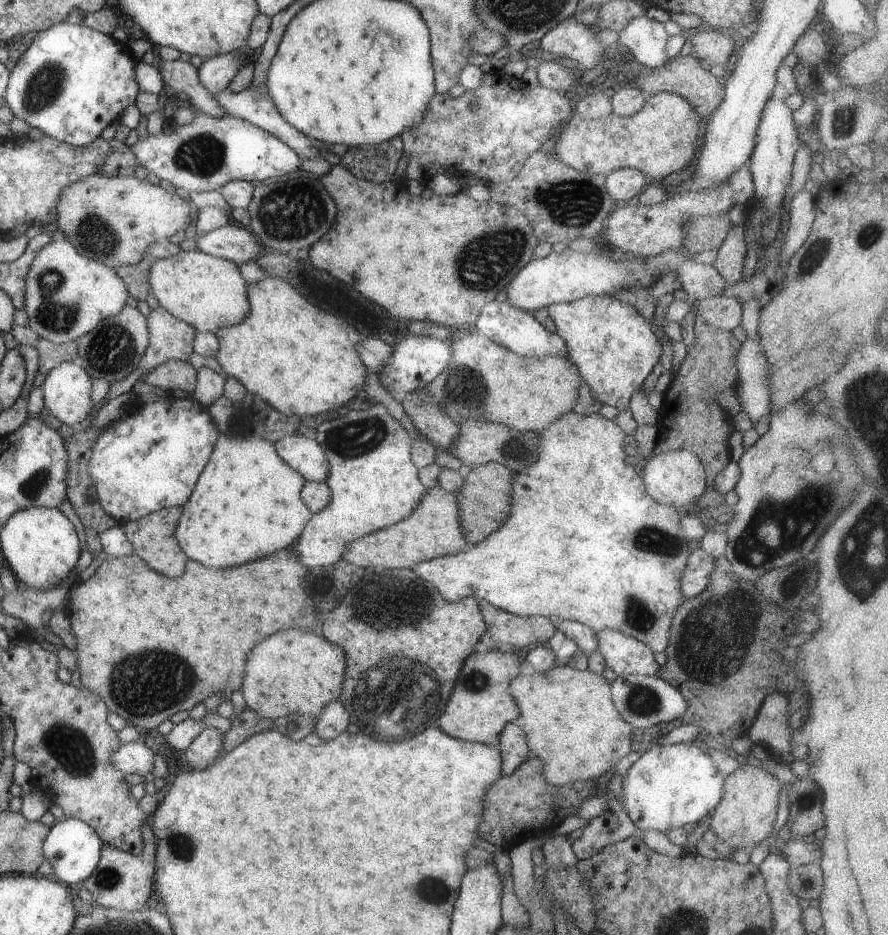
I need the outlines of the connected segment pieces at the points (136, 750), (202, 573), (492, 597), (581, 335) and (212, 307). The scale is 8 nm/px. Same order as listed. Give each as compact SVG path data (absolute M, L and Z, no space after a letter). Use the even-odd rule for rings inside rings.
M140 742L121 743L110 753L110 766L116 771L126 774L144 776L151 773L154 753Z
M293 547L277 550L277 552L273 552L267 558L261 558L261 560L249 562L249 564L241 564L241 566L233 566L233 568L225 568L225 570L219 570L219 572L189 560L187 566L185 566L183 576L179 576L179 578L165 578L165 576L153 572L135 554L124 557L107 555L87 580L75 583L69 588L70 601L65 613L70 620L71 630L76 640L76 648L73 653L76 656L76 666L82 686L88 691L93 691L97 694L105 703L109 712L115 712L117 716L125 719L128 724L135 725L143 733L151 730L151 728L155 728L163 720L167 720L172 714L179 712L179 710L190 711L196 704L203 703L205 699L212 697L215 693L224 695L225 698L223 700L229 698L233 690L240 690L244 677L243 666L245 666L245 658L247 658L249 646L253 648L265 636L269 636L269 634L273 634L277 630L289 628L293 624L293 620L297 622L297 628L307 628L309 632L313 630L313 626L315 626L315 606L303 594L303 586L305 586L303 584L303 576L305 576L305 572L307 572L307 569L298 562L298 554Z
M569 411L552 421L539 432L540 441L537 460L533 464L525 465L512 474L512 487L510 492L510 513L502 524L489 536L476 545L473 545L460 553L451 556L435 558L429 562L419 562L411 570L419 576L423 576L427 582L433 582L439 594L445 600L461 600L463 596L471 596L476 601L485 601L499 610L514 614L515 616L528 617L541 615L550 620L563 619L575 621L594 631L611 629L625 636L633 637L640 643L650 648L650 651L664 652L668 643L670 622L676 608L683 602L680 593L680 578L687 557L691 552L687 541L680 529L681 513L675 508L662 505L652 499L644 487L644 482L639 468L632 467L623 461L625 453L622 449L623 437L626 435L613 419L605 419L599 413L580 415L575 411Z
M609 295L582 296L581 298L566 303L553 303L547 307L547 312L554 322L555 333L563 339L564 345L566 346L567 358L577 367L582 382L590 388L593 398L599 404L614 406L618 411L626 410L631 395L641 387L643 380L647 378L647 375L651 372L651 369L657 362L657 358L659 358L659 355L661 354L661 342L659 342L653 332L651 332L650 324L632 306Z
M197 249L181 250L176 256L153 261L147 272L147 278L151 292L158 300L158 306L163 307L180 321L189 323L197 332L214 333L223 327L233 327L246 317L250 309L246 293L248 286L243 281L238 266L230 260L211 256Z

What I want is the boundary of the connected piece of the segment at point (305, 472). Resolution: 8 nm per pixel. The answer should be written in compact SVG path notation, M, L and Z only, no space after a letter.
M289 435L276 440L274 447L279 458L298 472L305 481L325 482L330 468L314 438Z

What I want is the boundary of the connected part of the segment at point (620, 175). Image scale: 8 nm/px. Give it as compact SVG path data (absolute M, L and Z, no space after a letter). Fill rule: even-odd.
M623 167L610 172L604 178L604 183L606 191L616 204L625 204L645 187L645 177L637 169Z

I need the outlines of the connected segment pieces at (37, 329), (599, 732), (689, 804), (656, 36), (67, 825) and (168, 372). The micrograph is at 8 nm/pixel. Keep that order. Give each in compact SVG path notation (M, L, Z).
M65 238L49 241L31 261L24 280L24 305L28 326L39 338L55 344L74 341L125 305L127 289L113 268L86 259Z
M567 665L555 666L544 673L534 673L531 675L520 672L509 683L508 691L512 696L512 699L516 702L518 708L519 721L521 722L522 729L526 734L526 745L529 749L529 755L535 756L542 760L542 775L550 785L560 787L561 785L574 783L575 781L593 782L595 779L601 776L601 774L604 774L607 771L614 771L615 764L617 764L617 762L619 762L623 756L629 754L629 751L633 749L631 746L633 744L632 736L635 728L632 727L628 722L625 722L623 717L620 715L620 712L615 710L610 697L610 683L608 683L604 676L600 674L588 671L587 669L572 669Z
M695 743L653 745L641 752L622 780L623 808L638 831L656 830L666 833L683 824L706 819L723 796L724 777L717 771L706 751Z
M645 10L639 16L633 17L629 24L626 24L618 31L617 47L625 46L628 50L628 58L633 60L640 68L655 68L661 67L667 60L665 55L665 42L669 36L663 29L663 23L656 22L645 15Z
M65 819L63 822L55 822L49 829L42 851L44 860L52 864L53 874L58 882L76 889L93 872L102 844L102 840L88 824L79 819Z
M169 359L146 372L143 381L173 394L191 395L196 385L196 370L186 361Z

